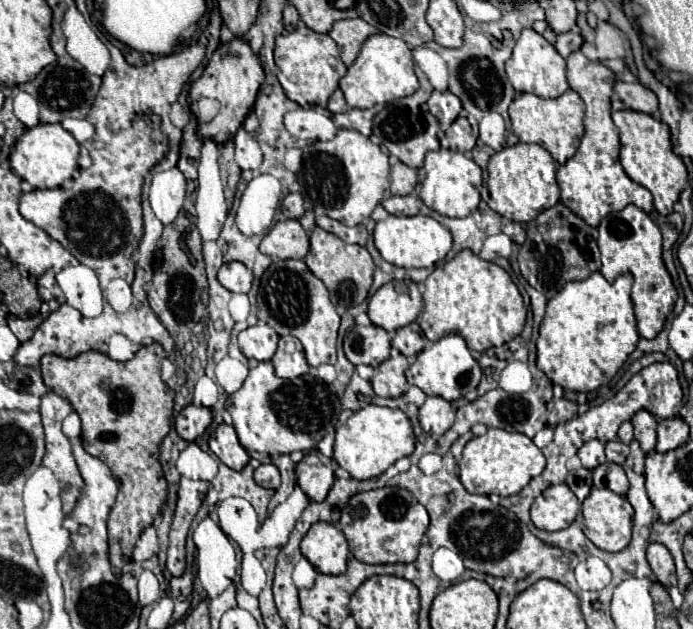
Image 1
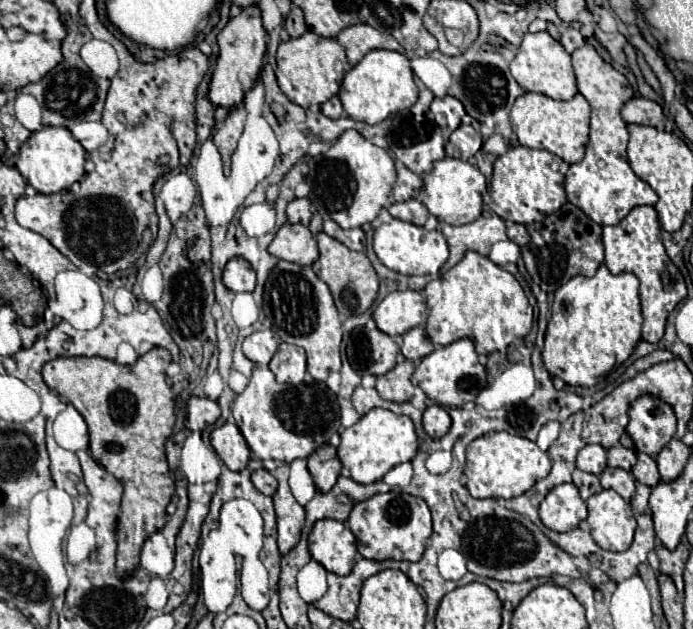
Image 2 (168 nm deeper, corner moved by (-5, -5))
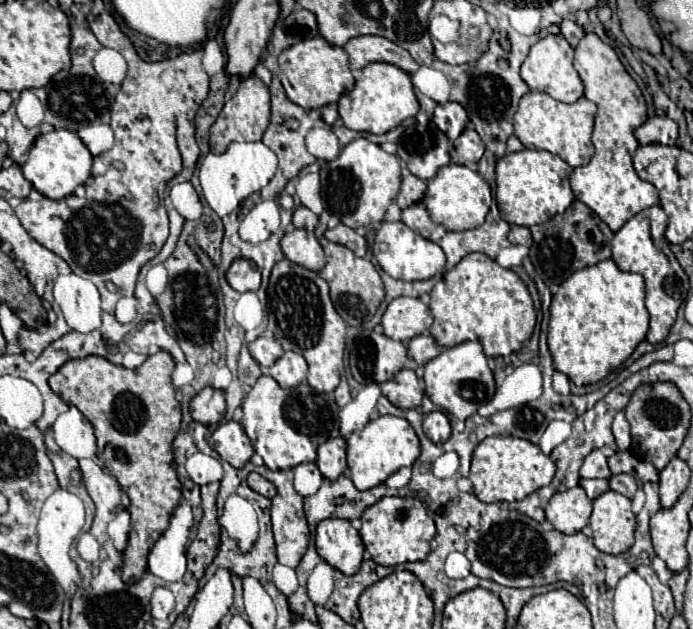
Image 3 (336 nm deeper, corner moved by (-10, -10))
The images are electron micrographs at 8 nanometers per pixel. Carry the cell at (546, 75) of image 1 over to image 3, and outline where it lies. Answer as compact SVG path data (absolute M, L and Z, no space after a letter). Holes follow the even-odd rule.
M548 34L546 38L538 40L530 48L530 54L526 56L526 60L524 60L522 68L520 68L520 76L530 86L530 90L544 92L544 94L550 94L558 102L572 104L584 94L582 80L578 76L578 72L574 70L572 60L574 60L574 48L564 40L564 36L562 34L558 34L558 36Z

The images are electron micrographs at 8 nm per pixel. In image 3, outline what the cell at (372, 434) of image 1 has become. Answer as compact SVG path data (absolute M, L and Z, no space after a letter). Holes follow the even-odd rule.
M378 416L370 420L362 430L354 432L348 438L348 468L352 474L352 482L358 490L370 490L382 482L396 470L404 466L412 466L420 456L420 440L406 418L398 416Z

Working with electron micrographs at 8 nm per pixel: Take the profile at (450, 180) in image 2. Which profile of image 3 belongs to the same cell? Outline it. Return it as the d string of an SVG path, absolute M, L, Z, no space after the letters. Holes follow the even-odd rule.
M448 164L438 170L438 174L428 180L424 196L426 210L434 224L442 224L446 230L470 230L484 224L484 218L490 208L490 186L488 182L468 166Z

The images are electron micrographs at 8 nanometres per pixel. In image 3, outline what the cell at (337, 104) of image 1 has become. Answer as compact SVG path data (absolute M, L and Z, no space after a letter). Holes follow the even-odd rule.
M326 104L326 106L322 106L320 108L320 112L322 112L322 118L324 118L324 122L328 124L328 126L332 126L332 124L336 124L338 122L338 106L336 104Z

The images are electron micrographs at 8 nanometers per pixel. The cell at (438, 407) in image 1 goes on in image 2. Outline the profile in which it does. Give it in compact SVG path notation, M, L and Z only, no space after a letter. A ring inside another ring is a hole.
M429 405L423 413L423 429L429 437L441 439L451 427L451 417L439 405Z

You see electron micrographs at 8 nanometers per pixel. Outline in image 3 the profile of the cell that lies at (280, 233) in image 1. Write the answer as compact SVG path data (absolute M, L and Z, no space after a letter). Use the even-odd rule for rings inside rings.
M298 228L288 230L280 240L280 248L290 262L304 266L308 270L320 272L326 264L324 250L312 232L298 230Z

